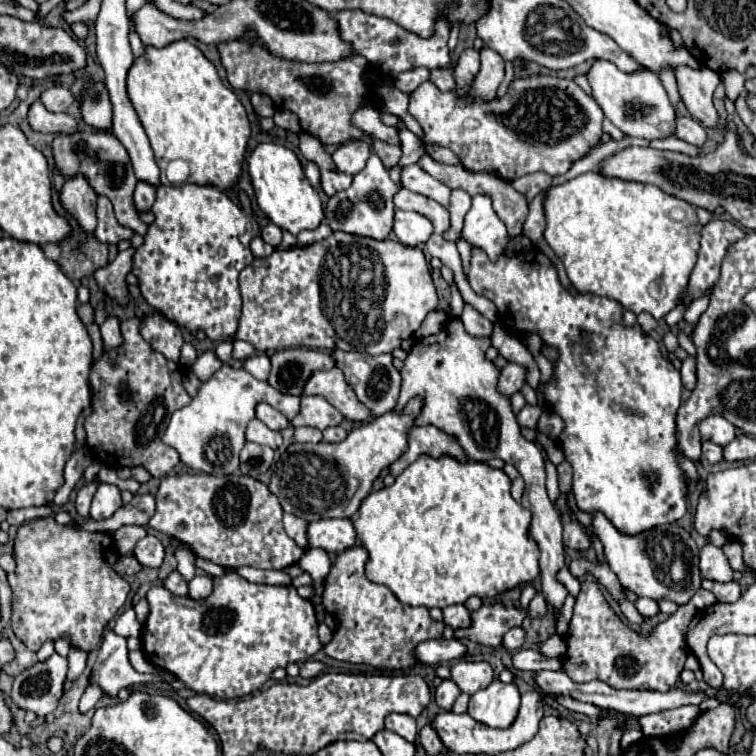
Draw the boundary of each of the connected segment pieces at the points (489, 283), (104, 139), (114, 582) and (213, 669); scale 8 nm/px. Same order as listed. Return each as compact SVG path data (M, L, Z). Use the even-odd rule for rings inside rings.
M472 248L472 266L470 266L470 278L468 278L472 290L480 296L486 296L490 298L496 308L498 308L498 318L502 320L502 324L514 332L518 338L522 338L524 334L528 332L538 332L544 340L544 344L550 344L550 346L556 346L558 352L560 352L560 360L554 368L554 376L552 380L548 382L548 386L540 386L538 390L544 392L546 400L548 400L548 406L566 422L566 430L560 434L560 444L562 444L562 436L564 436L564 458L566 462L570 462L572 466L572 492L576 496L576 502L578 506L592 514L596 510L604 512L606 518L620 530L620 532L626 532L626 534L638 534L640 530L650 530L654 526L660 526L660 524L668 524L668 522L676 522L680 520L684 514L686 514L686 492L688 492L688 484L686 484L686 476L684 472L680 470L680 466L676 464L674 460L674 450L676 450L676 410L680 406L680 392L682 392L682 378L680 378L680 372L672 366L670 360L666 360L662 354L660 354L660 348L658 348L658 342L654 338L650 338L648 334L644 334L640 330L640 326L634 326L634 328L624 328L622 326L622 306L610 298L602 298L602 296L594 296L594 294L580 294L580 296L572 296L558 280L558 272L554 268L554 264L546 258L546 254L538 252L536 248L532 250L524 250L524 252L516 252L512 258L506 258L506 256L500 256L496 262L490 262L488 256L482 252L482 250L476 250Z
M92 132L58 134L52 142L52 152L54 152L56 168L66 178L72 178L82 172L88 178L88 182L92 184L92 188L96 190L96 194L104 194L112 200L118 222L122 226L132 228L140 236L144 236L144 230L148 226L144 222L140 222L138 210L132 202L132 192L134 192L138 178L134 176L134 168L130 164L130 156L128 156L126 148L120 144L120 140L114 134L106 134L106 132L100 132L100 134L92 134Z
M38 518L24 522L18 528L14 538L14 560L16 560L16 570L14 574L8 576L8 584L14 592L12 596L14 634L34 652L46 640L56 640L64 634L70 636L70 642L76 648L88 652L98 648L106 624L124 606L130 592L130 584L114 570L114 564L118 562L118 550L114 538L110 540L110 536L104 532L88 532L80 524L62 526L54 518Z
M226 574L214 578L214 590L204 600L176 598L162 586L154 586L146 594L150 602L150 616L142 632L142 652L158 668L166 668L178 676L190 690L204 692L210 696L240 698L258 690L270 674L290 662L304 662L314 656L322 644L318 640L318 620L310 600L298 596L294 586L268 586L252 584L238 574Z

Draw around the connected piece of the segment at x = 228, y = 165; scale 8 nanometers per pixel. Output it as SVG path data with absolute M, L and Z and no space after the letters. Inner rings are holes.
M178 40L164 48L148 46L146 54L142 58L136 58L132 70L128 72L128 98L134 104L134 110L138 112L138 118L154 150L156 164L160 168L160 184L164 186L170 184L164 172L168 162L174 158L182 158L190 164L190 176L186 182L216 186L222 192L232 190L238 184L238 178L242 174L246 144L250 138L250 122L234 90L222 84L214 64L206 60L204 54L194 44L190 44L188 40Z

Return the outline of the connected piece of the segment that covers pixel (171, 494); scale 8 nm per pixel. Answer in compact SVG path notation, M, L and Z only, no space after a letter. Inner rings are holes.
M172 474L160 484L160 496L156 494L156 514L147 526L186 542L198 556L220 566L280 570L294 564L304 554L304 550L286 536L282 514L278 498L266 484L252 476L230 474L216 478L210 474Z

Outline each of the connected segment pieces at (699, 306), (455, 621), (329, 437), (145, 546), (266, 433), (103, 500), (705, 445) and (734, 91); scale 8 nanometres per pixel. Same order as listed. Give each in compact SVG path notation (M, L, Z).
M710 288L710 290L706 290L700 298L692 300L692 302L690 302L690 306L688 306L688 310L686 310L686 314L684 314L684 320L686 320L686 322L696 324L696 322L698 322L698 318L702 316L702 312L708 308L708 304L710 304L710 296L712 296L712 288Z
M452 604L452 606L446 606L446 608L442 610L442 614L444 614L444 622L446 622L450 628L468 626L470 612L466 610L464 604Z
M334 426L334 428L324 430L324 442L342 442L346 436L348 436L348 432L342 426Z
M148 534L146 538L142 538L136 548L134 548L134 556L136 560L142 564L142 566L148 566L148 568L160 568L162 566L162 560L164 560L164 546L162 542Z
M254 418L254 420L248 422L246 440L256 442L256 444L268 444L268 446L272 446L272 448L278 448L278 446L282 444L280 432L270 430L270 428L268 428L266 424L262 424L258 418Z
M100 484L94 500L92 500L92 508L90 508L90 516L94 520L102 520L114 514L116 508L122 506L122 498L120 498L120 488L114 484Z
M702 442L702 452L710 464L716 464L722 460L722 446L716 446L712 442Z
M726 70L722 74L722 82L724 82L724 88L726 88L726 96L730 100L736 100L738 94L744 90L744 76L736 70Z

